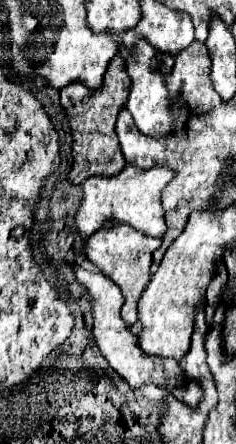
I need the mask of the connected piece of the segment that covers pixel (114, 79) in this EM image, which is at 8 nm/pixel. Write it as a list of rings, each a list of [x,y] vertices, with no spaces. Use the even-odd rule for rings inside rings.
[[[115,54],[103,80],[103,88],[91,92],[91,88],[83,88],[83,84],[69,84],[61,90],[61,106],[67,112],[73,130],[73,168],[69,172],[69,182],[81,184],[87,178],[99,176],[115,176],[125,168],[125,160],[119,148],[119,140],[115,134],[115,122],[121,108],[127,104],[127,92],[131,92],[131,78],[127,76],[127,68],[123,64],[123,56]]]

